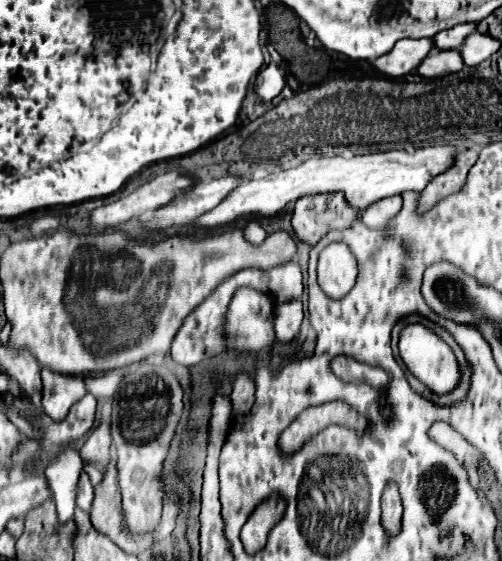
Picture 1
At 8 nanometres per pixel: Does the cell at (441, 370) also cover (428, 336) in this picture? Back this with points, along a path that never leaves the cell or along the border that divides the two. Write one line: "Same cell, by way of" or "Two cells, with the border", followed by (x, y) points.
Same cell, by way of (447, 357)

